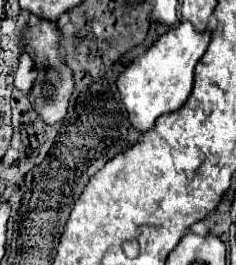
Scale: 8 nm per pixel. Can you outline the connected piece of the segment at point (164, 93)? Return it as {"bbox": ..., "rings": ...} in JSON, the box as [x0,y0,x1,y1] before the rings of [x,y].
{"bbox":[118,21,212,131],"rings":[[[182,21],[180,25],[164,33],[148,49],[146,55],[134,59],[132,65],[120,75],[118,91],[128,109],[130,121],[138,131],[146,131],[148,127],[154,127],[154,121],[160,115],[172,113],[174,109],[186,103],[194,83],[194,67],[208,49],[210,37],[212,37],[212,27],[204,31],[196,31],[196,27],[190,21]]]}

